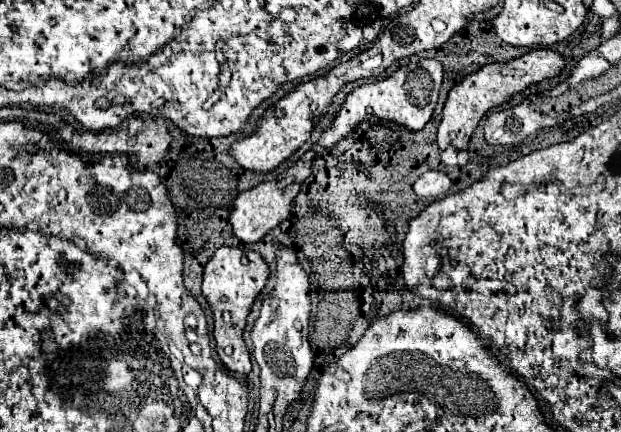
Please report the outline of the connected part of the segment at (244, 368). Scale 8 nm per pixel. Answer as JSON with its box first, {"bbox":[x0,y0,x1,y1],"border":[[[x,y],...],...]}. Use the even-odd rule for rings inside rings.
{"bbox":[202,246,270,374],"border":[[[222,246],[214,252],[214,256],[208,260],[204,266],[204,280],[202,280],[202,294],[208,300],[212,314],[214,314],[214,340],[216,340],[216,350],[224,366],[232,372],[242,372],[250,374],[250,356],[246,350],[246,344],[242,340],[242,332],[246,326],[246,316],[250,312],[250,306],[254,304],[256,296],[264,290],[266,278],[270,270],[264,258],[248,248],[232,248],[232,246]],[[232,346],[234,354],[226,356],[224,348]]]}

